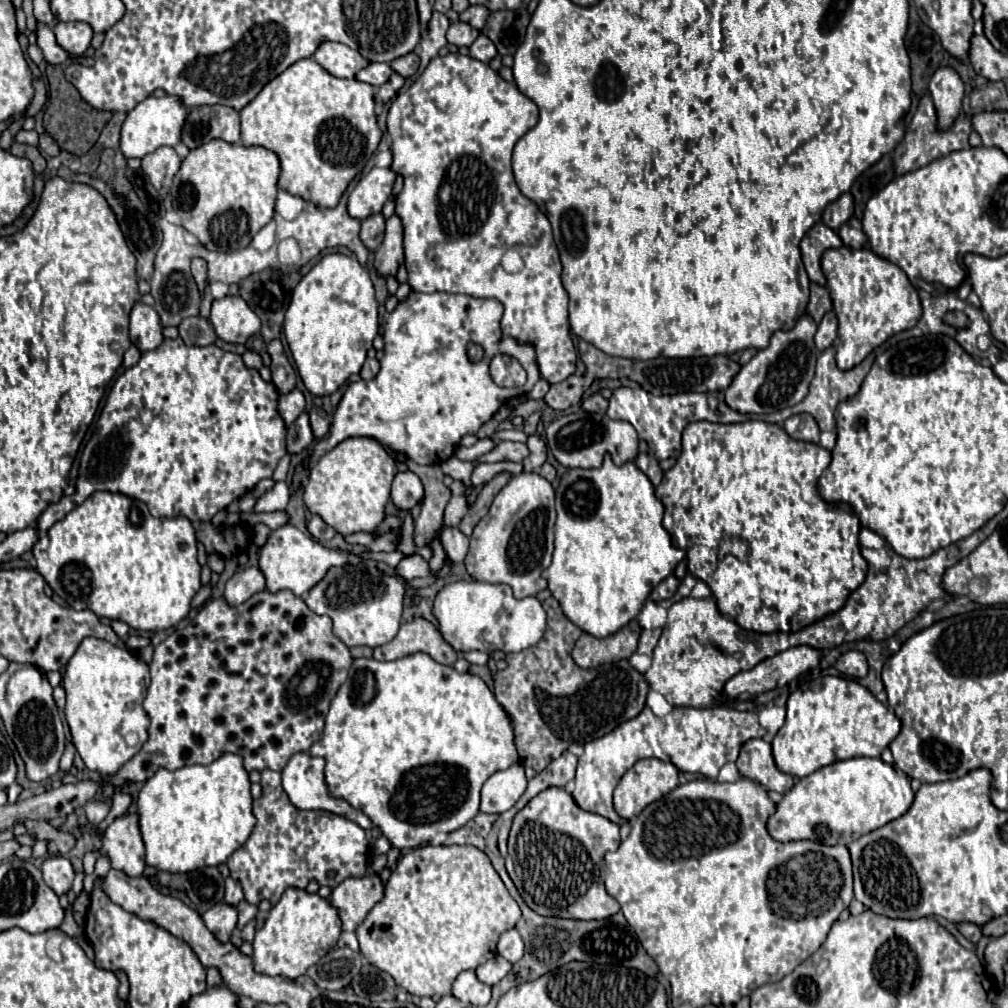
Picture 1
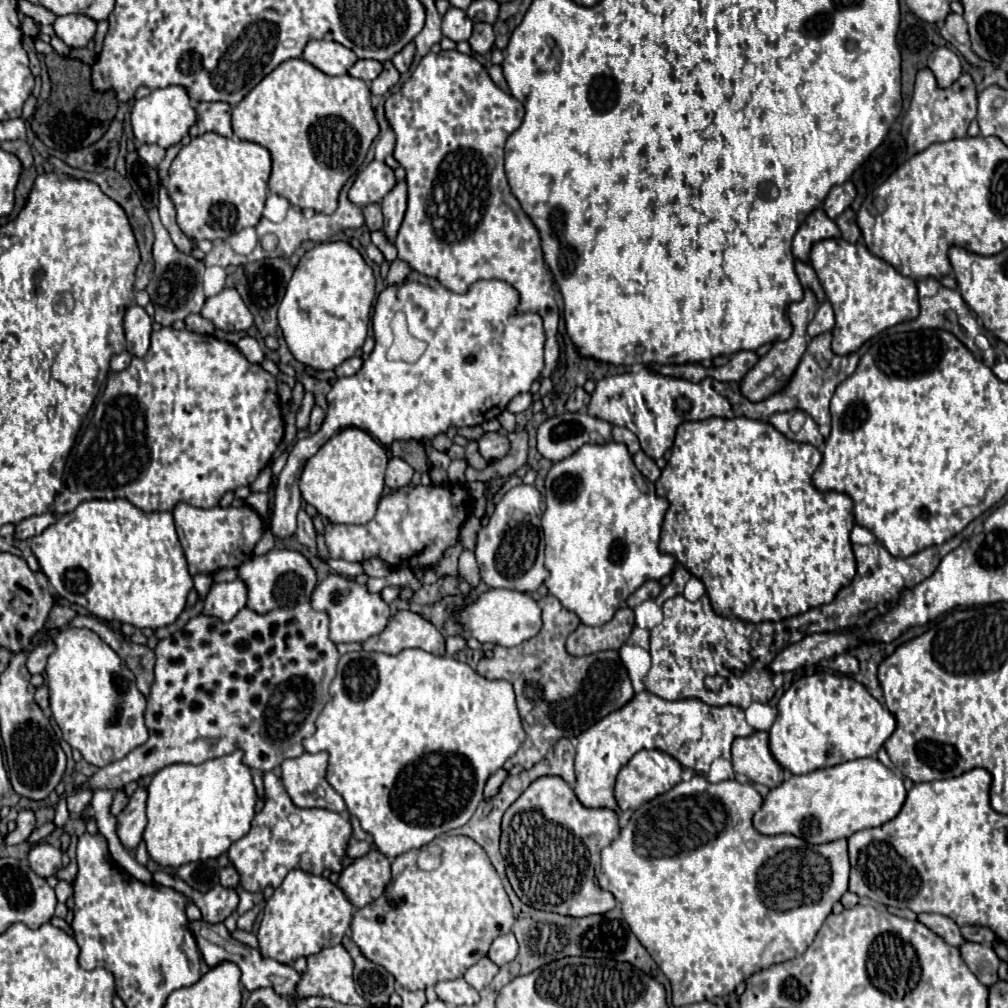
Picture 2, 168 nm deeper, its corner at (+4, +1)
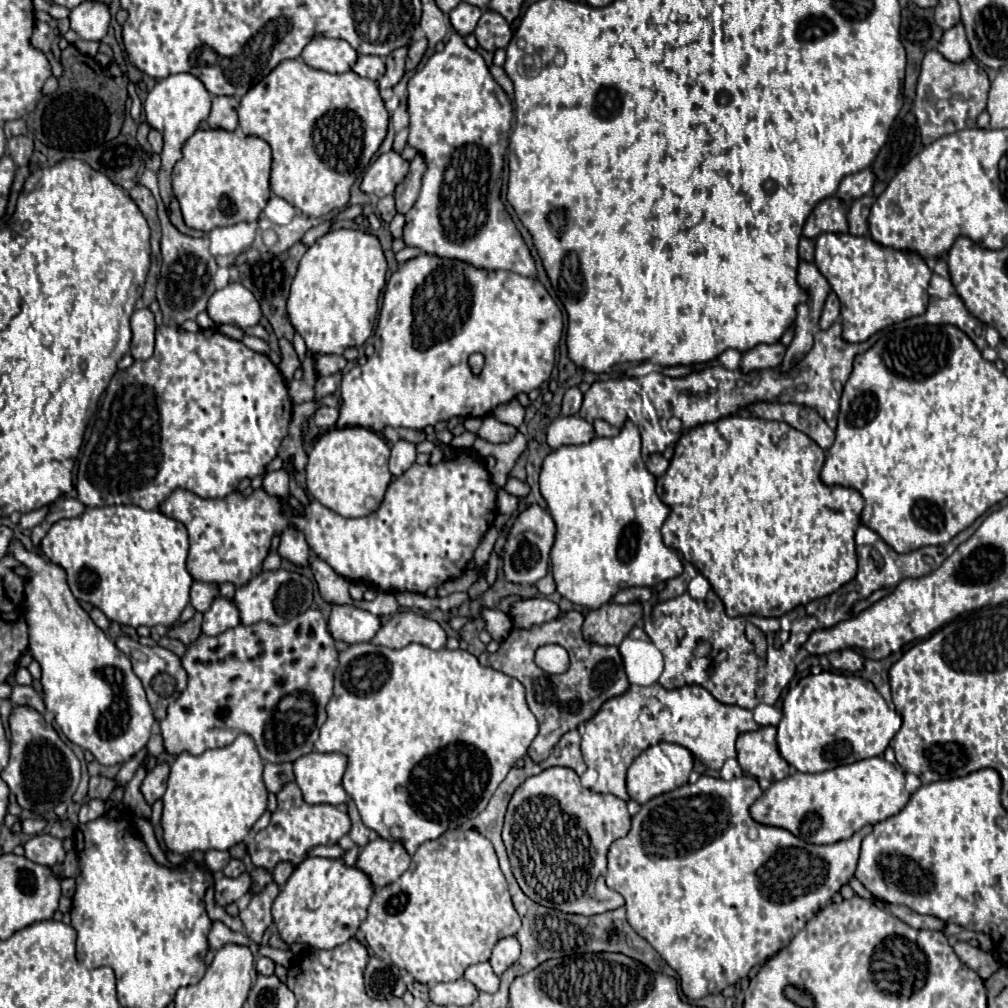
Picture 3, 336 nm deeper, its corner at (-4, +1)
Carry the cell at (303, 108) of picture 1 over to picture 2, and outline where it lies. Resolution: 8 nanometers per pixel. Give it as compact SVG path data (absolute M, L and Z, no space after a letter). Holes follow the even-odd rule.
M304 58L286 60L270 72L238 106L232 110L232 128L240 140L264 146L272 156L270 192L288 198L292 206L312 208L314 212L332 214L338 204L338 194L346 180L358 172L370 144L378 136L376 116L370 104L370 88L366 82L344 76L328 76L314 68Z

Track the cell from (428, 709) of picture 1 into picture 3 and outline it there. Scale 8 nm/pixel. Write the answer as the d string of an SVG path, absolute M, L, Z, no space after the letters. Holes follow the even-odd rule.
M370 642L364 644L350 644L344 652L338 654L338 668L334 670L334 696L330 698L328 706L326 706L326 722L320 728L320 738L316 740L316 750L318 752L342 752L348 756L348 768L344 774L344 790L348 792L348 796L354 800L362 822L372 828L374 832L378 832L382 838L386 840L398 840L404 844L404 848L408 850L408 854L414 854L416 848L422 842L434 840L440 834L444 834L450 828L460 828L466 820L476 818L488 804L488 800L492 798L494 790L498 788L498 784L506 778L508 770L516 764L516 760L520 760L526 752L530 742L534 740L534 736L538 734L538 722L532 716L526 698L524 698L524 686L504 674L498 672L494 668L482 666L478 662L478 658L474 654L470 654L468 650L430 650L422 644L408 644L400 650L392 650L386 646L374 646Z

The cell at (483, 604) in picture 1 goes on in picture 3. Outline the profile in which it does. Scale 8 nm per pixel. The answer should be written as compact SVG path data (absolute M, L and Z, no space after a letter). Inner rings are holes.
M546 598L518 600L510 610L510 616L514 618L516 628L530 628L534 624L544 624L548 620L554 620L558 614L560 614L558 604Z

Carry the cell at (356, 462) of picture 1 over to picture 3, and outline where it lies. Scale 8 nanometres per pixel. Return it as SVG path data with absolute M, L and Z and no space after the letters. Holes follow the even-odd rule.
M348 426L324 432L308 454L306 464L306 488L326 508L344 518L360 518L372 514L392 480L388 470L390 448L382 436L368 428Z

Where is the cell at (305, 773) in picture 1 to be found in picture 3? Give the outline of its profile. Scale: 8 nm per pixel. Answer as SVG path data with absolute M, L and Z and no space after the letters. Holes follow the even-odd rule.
M310 752L294 762L296 784L308 804L344 804L348 800L342 788L342 774L346 770L346 756L338 752L320 754Z

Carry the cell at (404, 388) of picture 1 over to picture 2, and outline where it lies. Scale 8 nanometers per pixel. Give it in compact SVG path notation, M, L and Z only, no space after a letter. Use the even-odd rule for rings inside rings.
M412 272L402 286L390 290L384 298L388 312L392 316L396 310L402 310L408 318L408 330L412 336L424 340L428 344L422 358L414 364L408 362L390 362L386 358L390 346L390 330L382 328L382 294L378 296L378 304L374 308L372 328L376 346L370 358L364 362L364 368L348 378L338 378L332 390L328 392L328 412L326 420L316 434L310 434L306 440L298 440L288 454L288 462L278 478L278 486L274 488L274 508L272 508L272 534L278 538L288 538L296 532L296 514L300 510L300 474L308 458L312 458L320 446L324 446L334 434L344 428L360 428L376 438L380 444L390 446L394 440L434 440L438 434L446 434L450 426L478 426L486 420L500 416L500 412L508 406L508 402L520 394L528 392L530 386L540 378L544 366L544 330L542 320L536 314L516 316L516 290L510 284L500 280L478 280L472 284L468 294L454 294L436 284L432 278L418 276ZM466 356L474 356L474 364L466 364Z

